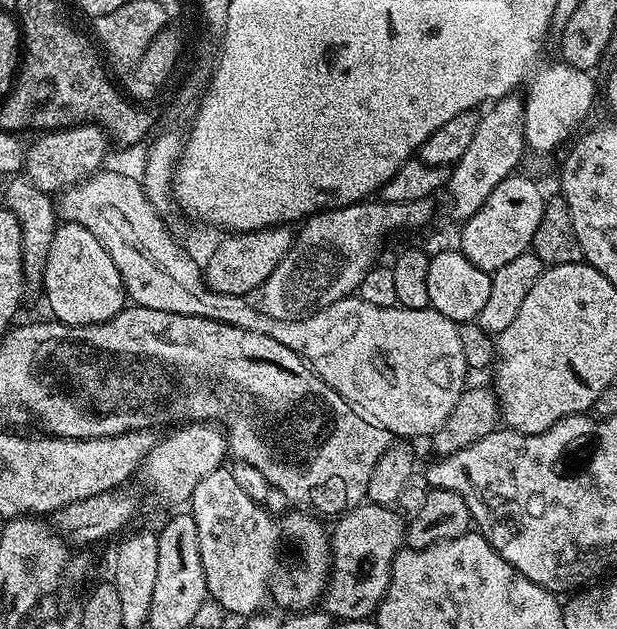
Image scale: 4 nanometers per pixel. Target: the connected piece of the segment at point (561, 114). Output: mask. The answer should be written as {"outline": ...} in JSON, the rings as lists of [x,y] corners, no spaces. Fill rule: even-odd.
{"outline":[[[559,60],[552,66],[536,68],[527,84],[523,104],[528,151],[536,150],[539,154],[547,154],[550,150],[557,149],[567,137],[570,139],[580,129],[578,126],[586,120],[587,113],[595,102],[595,82],[591,77],[588,71],[578,70]]]}

